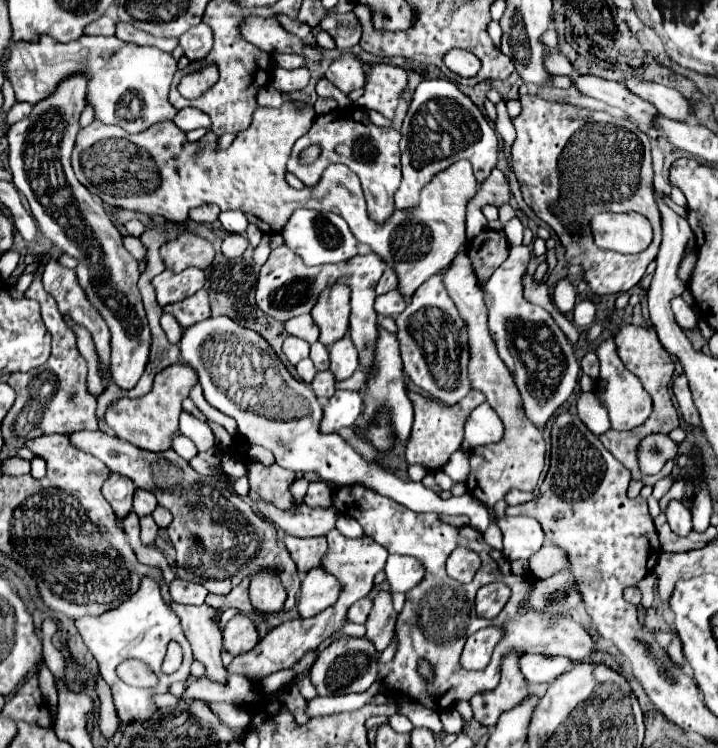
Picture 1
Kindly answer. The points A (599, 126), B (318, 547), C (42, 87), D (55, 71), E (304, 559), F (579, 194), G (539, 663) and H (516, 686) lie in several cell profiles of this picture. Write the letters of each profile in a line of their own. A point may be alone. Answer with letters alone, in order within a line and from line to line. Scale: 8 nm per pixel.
A F
B E
C D
G
H

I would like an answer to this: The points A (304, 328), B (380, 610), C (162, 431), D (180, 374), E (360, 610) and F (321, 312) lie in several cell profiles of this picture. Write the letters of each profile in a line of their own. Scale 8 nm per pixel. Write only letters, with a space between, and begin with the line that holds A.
A
B
C D
E
F

